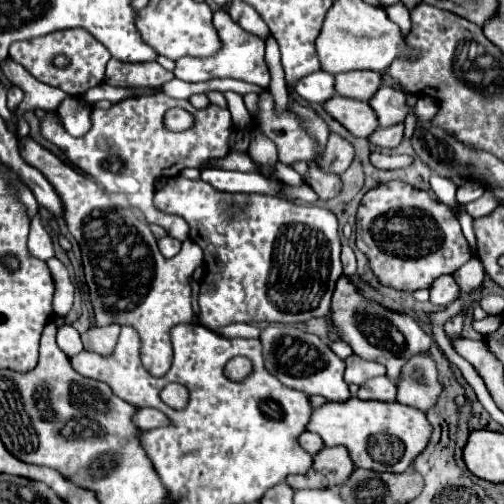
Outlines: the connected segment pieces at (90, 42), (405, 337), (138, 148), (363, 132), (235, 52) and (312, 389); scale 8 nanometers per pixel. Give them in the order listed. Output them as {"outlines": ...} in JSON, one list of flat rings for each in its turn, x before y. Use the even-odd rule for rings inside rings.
{"outlines":[[[68,29,68,31,56,31,50,35,44,35,34,41,20,41,10,47,10,57,26,67,38,81,48,83,52,87,60,87,72,97,84,95,90,87,96,87,104,81,104,67,110,59,110,53,100,45,88,31,84,29],[64,55,70,59,66,67,56,67,54,57]],[[340,277,336,283,330,319,334,329,340,333,340,339,344,339,362,359,382,363,388,369,388,379,394,383,398,383,398,373,402,373,402,365,406,365,406,361,410,361,414,353,428,353,432,345,432,339,410,315,392,313,376,303,362,299,356,287,346,277]],[[162,93,138,95,138,97,128,97,124,101,118,101,108,111,92,109,90,115,92,127,82,137,72,137,64,129,62,119,56,113,40,111,40,109,36,109,34,113,40,119,40,135,46,141,60,147,70,163,74,163,78,169,90,175,108,193,126,193,130,205,138,209,148,223,156,223,164,227,166,233,178,241,188,239,188,225,184,223,182,217,166,215,154,207,152,203,154,181,158,177,174,177,186,167,202,169,208,159,224,157,228,153,226,141,232,129,232,119,228,109,210,105,208,109,198,111,190,105,190,101,170,99],[172,107,182,107,194,113,194,127,182,133,172,133,170,129,166,129,164,115]],[[336,95,330,101,326,101,322,107,332,119,344,125,354,137,368,137,378,127,374,111,364,101]],[[218,9,214,13,214,27,220,33,220,39,224,43,222,51,218,51,212,57,182,57,176,61,176,69,174,75,182,81,210,81,216,77,232,77,232,79,240,79,240,81,248,81,260,87,268,87,270,83,270,73,268,67,264,63,264,41,246,33,240,25,236,25,230,15,222,9]],[[268,325,262,329,258,339,262,341,266,371,278,377,278,381,282,381,286,387,298,389,306,395,322,395,328,401,346,401,350,397,348,385,342,379,344,361,338,359,320,337,292,325]]]}

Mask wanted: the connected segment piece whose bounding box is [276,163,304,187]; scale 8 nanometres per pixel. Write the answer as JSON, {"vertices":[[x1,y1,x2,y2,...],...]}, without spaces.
{"vertices":[[278,163,276,165,276,175,284,181,284,183,288,183,288,185,292,185,292,187,300,187,304,181,302,181,302,177,292,169,292,167,286,167,284,163]]}

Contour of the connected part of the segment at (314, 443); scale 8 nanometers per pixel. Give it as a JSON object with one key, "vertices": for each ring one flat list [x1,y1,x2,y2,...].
{"vertices":[[304,431,302,437,298,437,298,443,302,443,302,449,306,449,312,455,324,447,324,441,316,433,310,433,310,431]]}

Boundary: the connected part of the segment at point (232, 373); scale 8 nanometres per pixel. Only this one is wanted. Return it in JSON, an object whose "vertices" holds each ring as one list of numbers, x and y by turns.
{"vertices":[[236,357,226,365,226,377,240,381,242,377,246,377,252,371,252,363,246,357]]}

